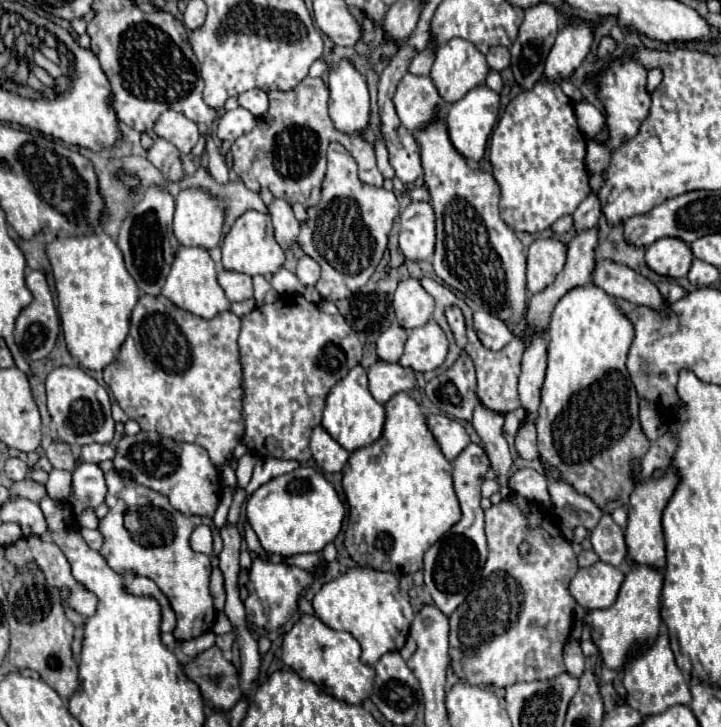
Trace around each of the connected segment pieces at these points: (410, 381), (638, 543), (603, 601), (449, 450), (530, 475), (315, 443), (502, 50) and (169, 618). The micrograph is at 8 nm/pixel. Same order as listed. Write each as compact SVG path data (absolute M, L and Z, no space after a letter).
M377 361L369 369L369 391L377 403L385 405L393 395L415 389L413 369L405 369L399 363L381 363Z
M667 471L661 479L647 479L635 485L629 501L629 523L625 529L625 543L627 543L627 559L629 565L647 565L653 569L663 569L667 559L665 559L665 535L661 527L661 513L673 495L679 479L673 471Z
M597 561L595 565L577 571L577 575L571 579L569 591L587 611L607 609L615 603L623 581L625 575L619 567Z
M427 415L427 425L449 461L453 461L469 445L469 435L463 425L447 415Z
M517 469L509 477L509 485L531 501L551 505L551 499L549 499L549 493L547 493L547 477L537 473L535 469Z
M323 427L313 429L311 453L313 453L317 465L327 473L341 471L345 467L345 463L349 461L349 451L345 451Z
M491 47L487 53L487 63L493 71L501 73L509 67L509 49L507 47Z
M161 607L161 631L173 631L175 613L171 607Z

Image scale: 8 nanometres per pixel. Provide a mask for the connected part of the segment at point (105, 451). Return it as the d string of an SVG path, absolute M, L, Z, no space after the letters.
M93 443L89 447L81 447L79 451L79 461L81 463L95 463L99 465L101 461L107 461L107 459L113 459L115 451L109 447L109 445L99 445L99 443Z

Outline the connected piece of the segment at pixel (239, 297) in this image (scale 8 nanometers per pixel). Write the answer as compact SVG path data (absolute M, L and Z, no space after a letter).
M221 269L217 273L217 281L219 281L221 289L225 291L225 295L231 303L233 301L245 301L245 299L253 297L253 283L251 283L251 277L245 273Z

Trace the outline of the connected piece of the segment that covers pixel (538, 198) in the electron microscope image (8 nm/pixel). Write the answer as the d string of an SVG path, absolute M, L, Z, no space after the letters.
M537 81L533 91L525 91L515 99L511 99L491 135L491 145L489 145L493 177L501 189L501 201L499 201L501 219L515 231L541 233L549 229L557 219L571 215L577 209L577 205L585 201L591 193L589 173L585 167L585 147L587 139L577 127L573 115L573 103L557 83Z

